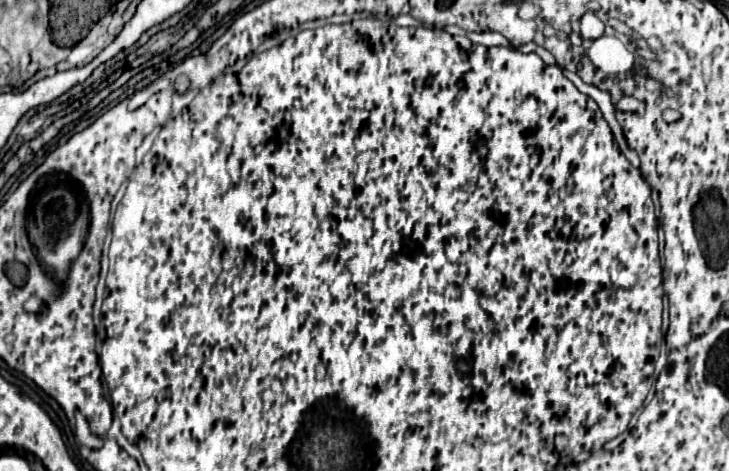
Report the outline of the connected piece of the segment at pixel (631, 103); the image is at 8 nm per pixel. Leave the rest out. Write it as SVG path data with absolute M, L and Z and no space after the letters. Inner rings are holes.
M624 95L620 100L620 111L624 112L639 112L639 115L644 114L644 104L638 102L633 96Z

